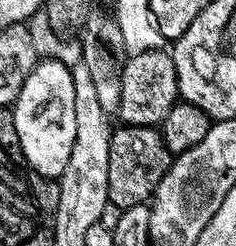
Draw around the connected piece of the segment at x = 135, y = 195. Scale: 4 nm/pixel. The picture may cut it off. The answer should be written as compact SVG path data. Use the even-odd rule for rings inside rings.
M119 125L110 135L108 148L108 202L119 211L149 203L160 180L168 172L172 155L162 139L161 129L152 126Z

